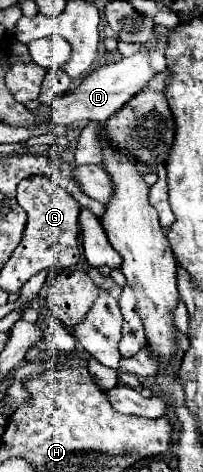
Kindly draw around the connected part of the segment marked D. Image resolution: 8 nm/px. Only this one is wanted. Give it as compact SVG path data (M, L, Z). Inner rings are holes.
M141 51L141 53L135 53L133 57L123 57L117 63L95 69L81 81L79 87L69 89L65 95L57 97L49 105L41 105L33 113L37 119L47 119L53 125L71 125L77 121L105 123L113 113L117 113L123 107L123 103L127 103L137 91L141 91L153 75L155 73L149 67L149 53Z

